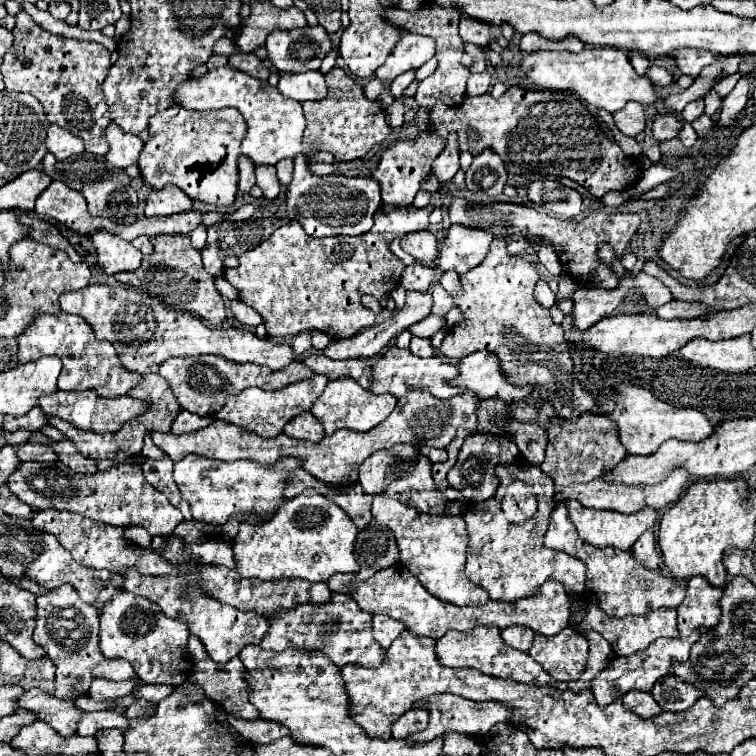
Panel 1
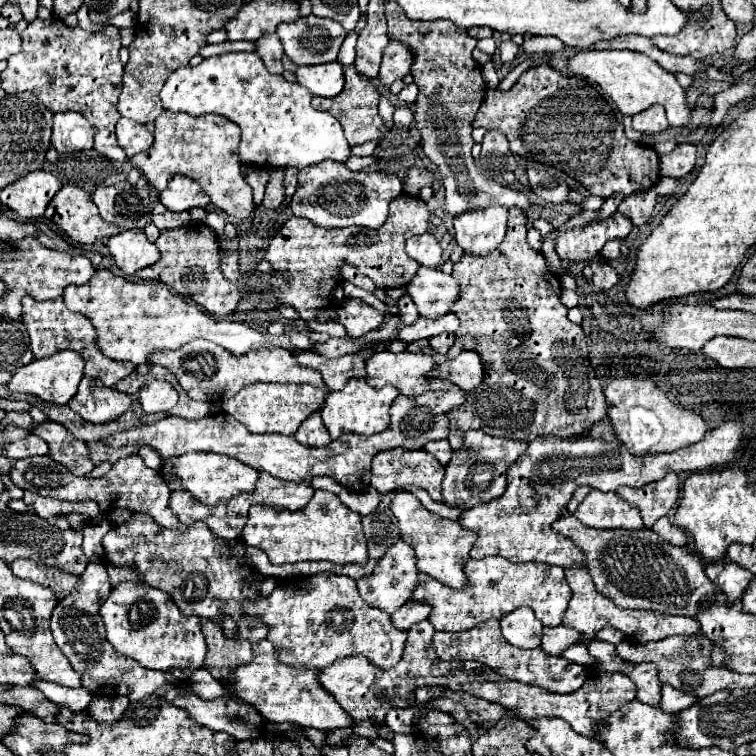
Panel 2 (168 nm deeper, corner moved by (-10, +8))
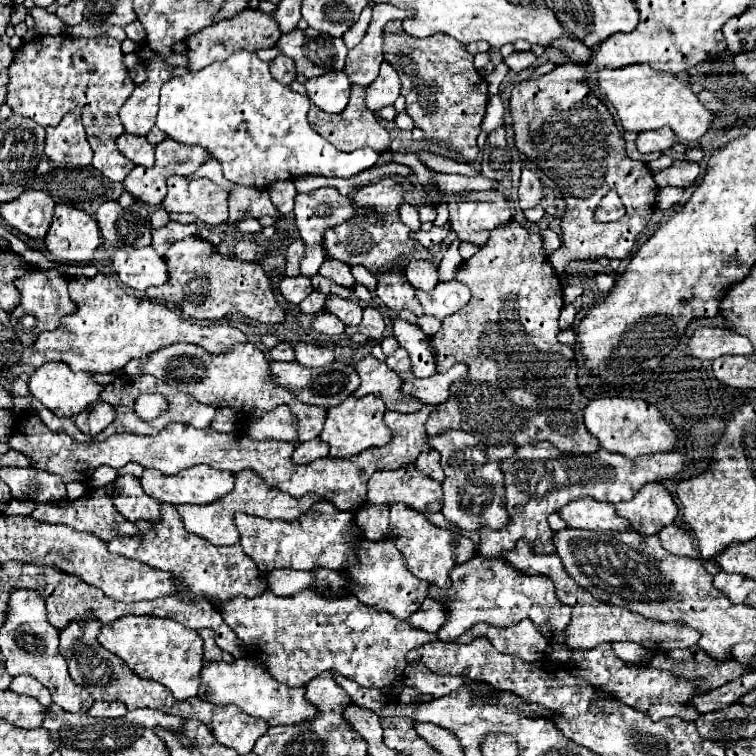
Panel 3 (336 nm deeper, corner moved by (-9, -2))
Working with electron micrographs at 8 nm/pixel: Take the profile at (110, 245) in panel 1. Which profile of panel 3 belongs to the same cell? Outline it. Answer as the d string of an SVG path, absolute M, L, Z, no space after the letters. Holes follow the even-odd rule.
M151 246L139 250L115 250L113 268L119 280L135 290L147 290L149 286L167 282L165 260Z

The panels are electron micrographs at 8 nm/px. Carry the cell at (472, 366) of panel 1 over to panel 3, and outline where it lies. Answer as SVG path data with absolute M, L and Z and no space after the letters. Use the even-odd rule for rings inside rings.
M459 362L445 374L435 374L435 376L425 378L425 380L407 378L403 382L403 392L423 400L423 404L443 404L449 398L451 384L467 378L467 372L469 372L467 364Z

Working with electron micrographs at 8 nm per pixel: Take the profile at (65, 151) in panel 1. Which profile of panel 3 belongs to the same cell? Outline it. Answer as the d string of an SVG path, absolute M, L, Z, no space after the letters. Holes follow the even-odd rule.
M67 114L57 126L47 128L45 156L57 164L87 166L93 152L89 148L85 128L77 114Z

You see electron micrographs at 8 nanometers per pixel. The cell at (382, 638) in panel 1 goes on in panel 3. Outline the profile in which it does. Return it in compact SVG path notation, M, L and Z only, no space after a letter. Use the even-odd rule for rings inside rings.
M425 598L425 602L419 608L419 612L413 612L409 616L407 624L411 628L417 628L417 630L437 632L439 630L439 624L443 624L443 608L439 608L439 602L437 600Z

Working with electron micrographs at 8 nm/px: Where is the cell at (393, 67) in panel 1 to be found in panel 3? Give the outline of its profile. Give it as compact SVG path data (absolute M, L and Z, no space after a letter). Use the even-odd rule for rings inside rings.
M383 62L377 80L371 86L367 86L367 98L365 98L367 108L381 110L383 106L393 104L399 96L399 90L401 90L399 74L393 70L389 62Z

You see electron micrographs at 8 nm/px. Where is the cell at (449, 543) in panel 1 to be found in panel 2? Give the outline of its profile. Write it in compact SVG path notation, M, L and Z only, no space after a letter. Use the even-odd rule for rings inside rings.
M398 492L390 504L398 528L400 528L400 538L410 544L416 552L416 566L420 572L440 580L446 586L452 588L464 588L466 586L466 574L464 574L464 562L468 560L468 552L476 542L476 532L462 528L458 522L440 518L432 512L428 512L420 500L410 494L410 492Z

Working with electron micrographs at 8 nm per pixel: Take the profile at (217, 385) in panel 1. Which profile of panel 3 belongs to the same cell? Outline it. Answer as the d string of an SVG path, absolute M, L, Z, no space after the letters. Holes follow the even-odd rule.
M251 342L237 344L231 352L225 352L219 356L209 354L197 344L173 344L155 354L131 360L125 368L125 374L127 376L151 374L159 380L167 380L167 384L193 396L201 404L209 404L213 408L233 408L235 412L249 412L253 408L269 412L269 408L275 408L285 402L291 406L291 410L295 412L299 420L299 440L297 442L317 438L327 420L327 408L303 404L297 400L297 396L289 388L273 382L269 360L265 352L259 350Z

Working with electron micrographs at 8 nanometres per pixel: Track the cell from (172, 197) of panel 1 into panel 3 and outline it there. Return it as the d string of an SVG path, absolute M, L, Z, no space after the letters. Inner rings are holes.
M171 176L167 180L167 196L161 202L167 214L191 212L199 222L209 226L227 220L227 192L207 178L189 180L185 176Z

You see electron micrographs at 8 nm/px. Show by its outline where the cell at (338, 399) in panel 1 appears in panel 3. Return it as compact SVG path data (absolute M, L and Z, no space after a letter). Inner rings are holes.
M369 394L363 398L349 396L339 406L333 406L327 412L327 420L325 420L323 432L319 436L323 442L327 442L331 446L329 456L345 458L345 456L359 454L361 450L367 450L373 446L385 446L391 440L391 428L383 420L385 412L387 412L387 406L375 394Z

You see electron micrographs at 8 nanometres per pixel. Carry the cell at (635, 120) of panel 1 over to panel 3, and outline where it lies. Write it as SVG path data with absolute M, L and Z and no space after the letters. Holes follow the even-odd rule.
M663 126L657 130L645 130L637 134L637 150L639 152L667 152L673 144L675 144L675 134L671 132L671 128Z

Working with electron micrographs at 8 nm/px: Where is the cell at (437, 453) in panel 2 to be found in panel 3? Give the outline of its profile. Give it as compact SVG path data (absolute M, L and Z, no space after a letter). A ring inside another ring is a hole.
M429 450L429 452L419 454L415 466L417 466L423 474L431 476L431 478L437 480L437 482L441 482L441 480L445 478L443 468L441 468L441 462L439 462L439 452L435 452L435 450Z

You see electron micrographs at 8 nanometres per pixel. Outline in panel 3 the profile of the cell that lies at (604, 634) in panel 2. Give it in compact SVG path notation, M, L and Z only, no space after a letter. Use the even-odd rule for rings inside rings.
M611 642L613 652L623 660L623 662L643 662L649 660L651 654L639 646L639 644L631 644L631 642Z

